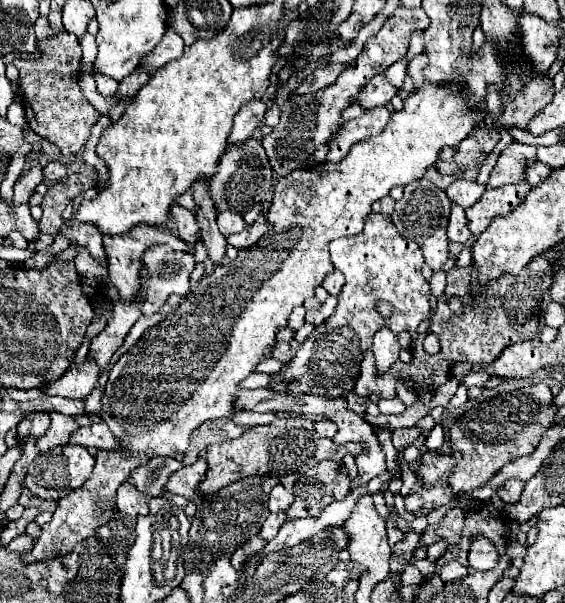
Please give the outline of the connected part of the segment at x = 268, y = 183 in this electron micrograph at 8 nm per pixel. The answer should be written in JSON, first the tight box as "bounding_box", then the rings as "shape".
{"bounding_box":[210,139,272,213],"shape":[[[246,139],[242,145],[228,147],[220,157],[216,175],[210,179],[210,193],[212,199],[216,201],[218,211],[246,213],[254,205],[264,203],[270,187],[272,187],[272,167],[268,167],[268,157],[264,153],[264,147],[256,139]]]}

